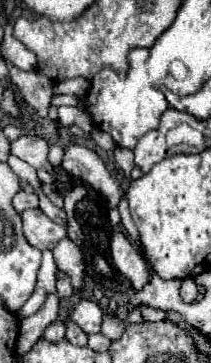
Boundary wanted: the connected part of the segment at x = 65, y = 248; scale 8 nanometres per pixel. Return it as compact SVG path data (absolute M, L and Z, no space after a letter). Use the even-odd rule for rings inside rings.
M64 238L58 242L58 246L52 252L54 252L54 260L56 260L58 270L68 274L74 290L80 292L82 282L78 282L78 280L84 280L84 268L86 268L82 248L76 242L72 242L70 238Z

